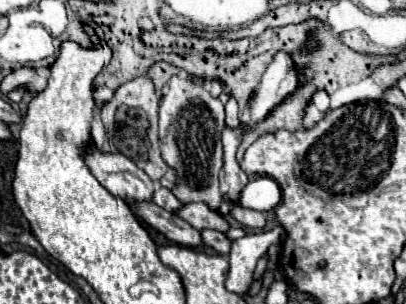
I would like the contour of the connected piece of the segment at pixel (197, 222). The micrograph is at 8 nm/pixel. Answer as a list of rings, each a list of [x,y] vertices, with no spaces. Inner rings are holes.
[[[202,202],[186,204],[186,206],[182,206],[182,210],[176,210],[174,214],[180,216],[182,220],[186,220],[196,230],[204,230],[204,228],[212,228],[212,230],[218,230],[218,232],[226,232],[228,230],[228,222],[224,220],[224,216],[218,214],[218,212],[212,212]]]

